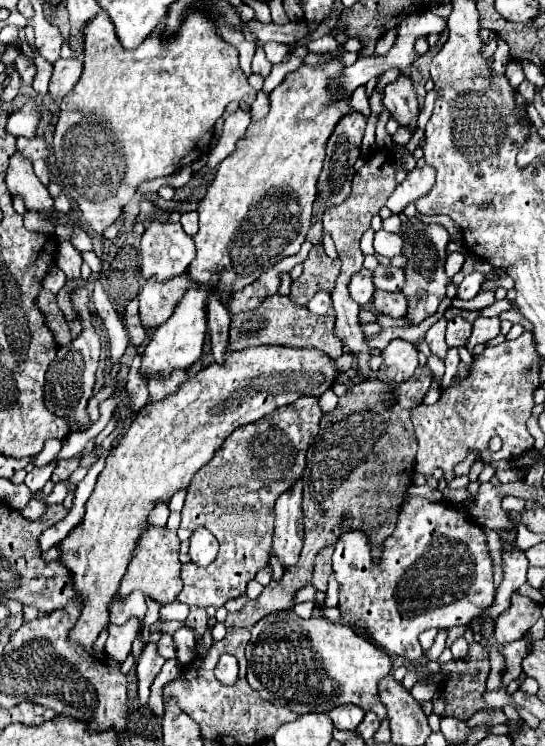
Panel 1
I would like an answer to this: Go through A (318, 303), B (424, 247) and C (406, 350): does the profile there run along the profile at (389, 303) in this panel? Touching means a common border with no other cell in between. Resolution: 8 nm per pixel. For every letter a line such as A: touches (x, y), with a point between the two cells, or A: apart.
A: apart
B: touches (406, 303)
C: apart

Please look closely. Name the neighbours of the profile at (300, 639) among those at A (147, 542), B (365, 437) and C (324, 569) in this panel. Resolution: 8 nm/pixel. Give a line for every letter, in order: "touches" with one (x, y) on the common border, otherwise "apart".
A: apart
B: touches (270, 613)
C: apart

